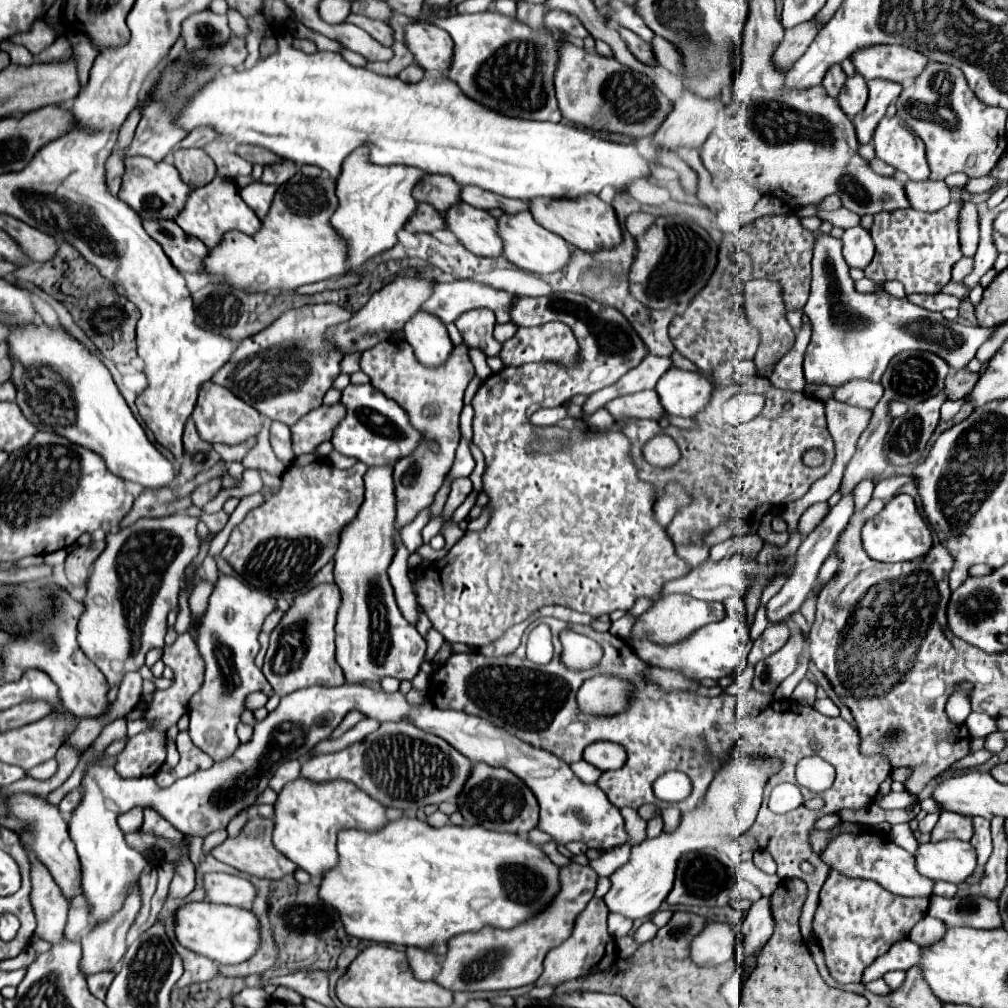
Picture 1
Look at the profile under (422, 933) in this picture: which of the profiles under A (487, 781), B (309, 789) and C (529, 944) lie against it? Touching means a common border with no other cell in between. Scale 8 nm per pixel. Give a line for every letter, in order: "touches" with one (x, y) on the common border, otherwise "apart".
A: touches (495, 830)
B: touches (336, 840)
C: touches (490, 925)

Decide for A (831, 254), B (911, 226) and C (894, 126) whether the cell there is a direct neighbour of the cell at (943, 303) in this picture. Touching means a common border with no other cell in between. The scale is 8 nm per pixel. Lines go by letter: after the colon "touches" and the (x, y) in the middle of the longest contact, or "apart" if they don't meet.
A: touches (921, 306)
B: touches (923, 293)
C: apart

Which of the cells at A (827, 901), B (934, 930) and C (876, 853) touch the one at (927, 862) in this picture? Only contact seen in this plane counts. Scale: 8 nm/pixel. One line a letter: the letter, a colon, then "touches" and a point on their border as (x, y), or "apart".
A: apart
B: apart
C: touches (919, 871)

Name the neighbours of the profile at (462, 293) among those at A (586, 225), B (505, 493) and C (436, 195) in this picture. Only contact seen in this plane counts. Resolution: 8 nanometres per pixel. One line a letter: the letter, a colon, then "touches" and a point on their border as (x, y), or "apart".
A: apart
B: touches (510, 308)
C: apart

